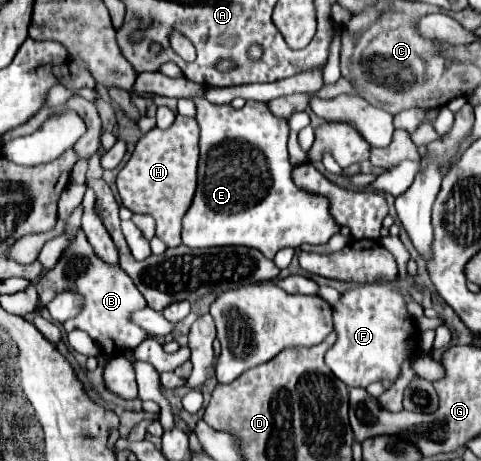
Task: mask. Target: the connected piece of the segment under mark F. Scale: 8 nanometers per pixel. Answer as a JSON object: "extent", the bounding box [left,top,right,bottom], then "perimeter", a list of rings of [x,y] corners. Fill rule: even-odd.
{"extent":[325,280,413,388],"perimeter":[[[379,280],[345,292],[333,306],[333,322],[337,342],[327,350],[325,364],[347,386],[367,388],[371,382],[393,382],[399,376],[403,360],[413,354],[413,320],[403,296],[391,282]]]}

